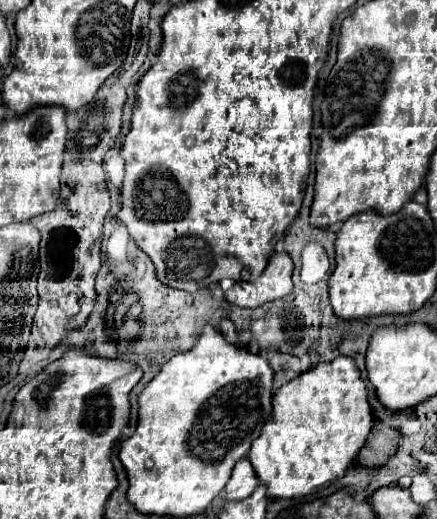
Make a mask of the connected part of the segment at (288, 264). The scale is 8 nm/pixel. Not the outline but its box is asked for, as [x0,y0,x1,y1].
[227,253,293,307]

